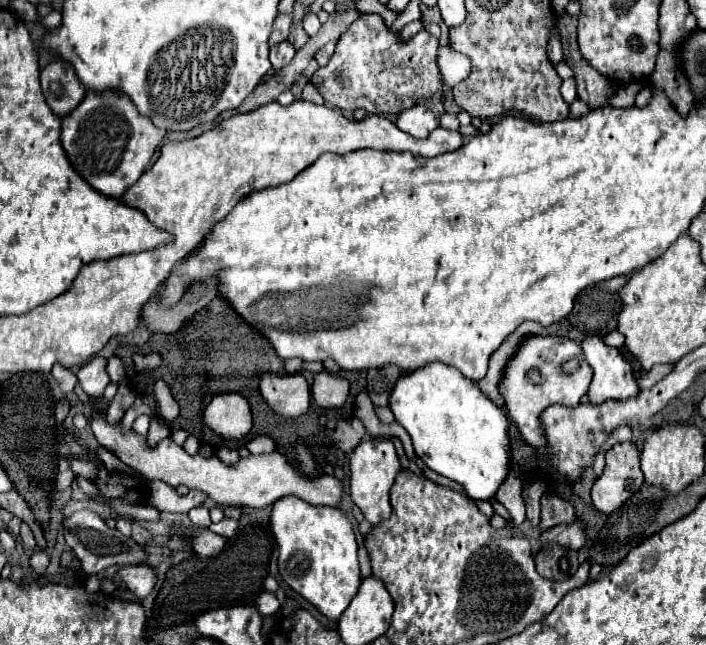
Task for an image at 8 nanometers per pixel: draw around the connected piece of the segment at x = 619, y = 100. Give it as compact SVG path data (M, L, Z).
M632 82L632 84L624 86L624 88L618 88L616 94L610 98L610 106L616 106L616 108L632 106L640 88L644 88L644 86L638 86L638 82Z

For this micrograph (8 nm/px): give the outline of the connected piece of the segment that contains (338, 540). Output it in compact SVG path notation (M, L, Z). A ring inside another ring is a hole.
M284 496L274 504L270 526L280 550L278 568L282 580L336 622L362 582L358 544L348 518L334 506L312 506L296 496Z

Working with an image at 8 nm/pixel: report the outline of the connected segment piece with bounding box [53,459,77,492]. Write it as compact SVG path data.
M60 459L57 475L53 482L54 491L59 492L69 488L76 477L77 475L74 474L70 466L68 466L68 462L64 459Z

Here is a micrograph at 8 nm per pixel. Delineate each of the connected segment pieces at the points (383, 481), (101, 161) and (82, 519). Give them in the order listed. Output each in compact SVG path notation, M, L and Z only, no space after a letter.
M364 438L350 456L350 496L352 502L362 510L364 518L374 526L390 518L390 488L400 472L400 462L392 440L388 438Z
M88 90L72 114L62 118L62 148L72 168L100 194L120 198L146 170L166 130L156 130L124 94L98 94Z
M82 510L82 512L72 512L68 516L62 516L62 526L64 526L66 544L76 552L82 564L82 570L86 574L98 574L112 564L144 564L146 562L146 556L140 550L140 546L132 538L124 538L116 528L108 528L106 522L94 510Z

